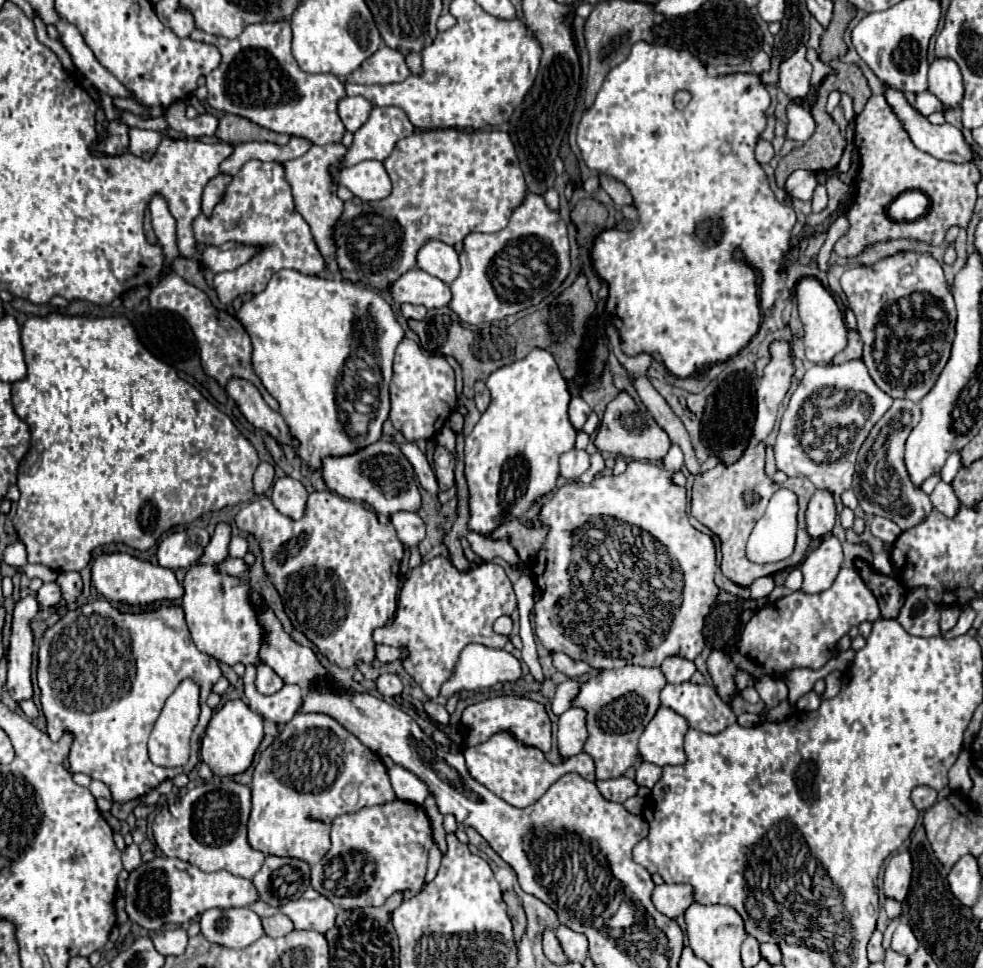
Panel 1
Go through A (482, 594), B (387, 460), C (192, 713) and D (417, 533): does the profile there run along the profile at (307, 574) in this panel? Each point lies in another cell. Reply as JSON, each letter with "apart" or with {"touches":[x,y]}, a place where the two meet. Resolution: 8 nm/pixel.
{"A":{"touches":[388,620]},"B":{"touches":[353,500]},"C":"apart","D":{"touches":[397,536]}}

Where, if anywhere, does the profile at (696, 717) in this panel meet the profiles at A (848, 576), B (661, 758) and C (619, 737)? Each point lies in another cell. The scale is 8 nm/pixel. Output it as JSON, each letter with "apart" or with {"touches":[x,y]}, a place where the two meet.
{"A":{"touches":[719,694]},"B":{"touches":[678,713]},"C":{"touches":[659,694]}}

